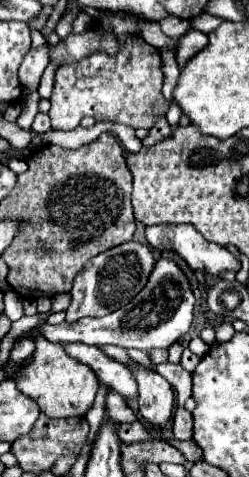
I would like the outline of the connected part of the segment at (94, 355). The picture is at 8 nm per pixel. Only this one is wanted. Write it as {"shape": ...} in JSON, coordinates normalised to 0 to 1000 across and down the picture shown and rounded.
{"shape":[[[265,721],[257,730],[281,738],[281,746],[297,746],[321,759],[337,759],[345,767],[361,767],[386,780],[402,805],[434,809],[442,818],[474,822],[482,830],[498,830],[514,839],[554,834],[546,792],[498,763],[434,751],[402,730],[369,730],[345,721]]]}

